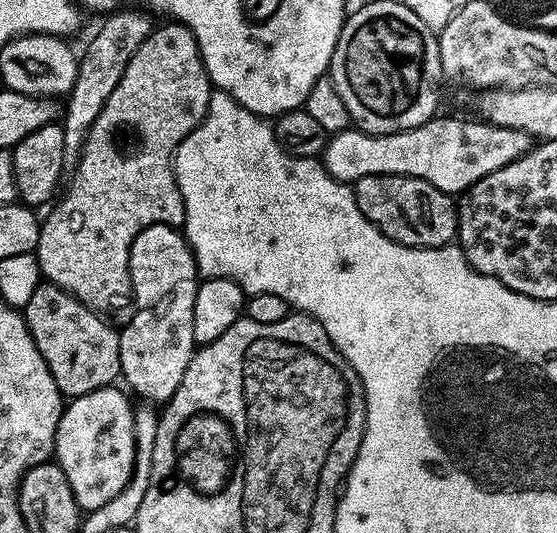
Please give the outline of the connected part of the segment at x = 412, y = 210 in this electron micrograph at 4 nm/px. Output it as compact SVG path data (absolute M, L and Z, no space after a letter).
M368 174L353 185L356 206L388 238L413 248L443 248L458 235L458 206L455 197L420 178Z

